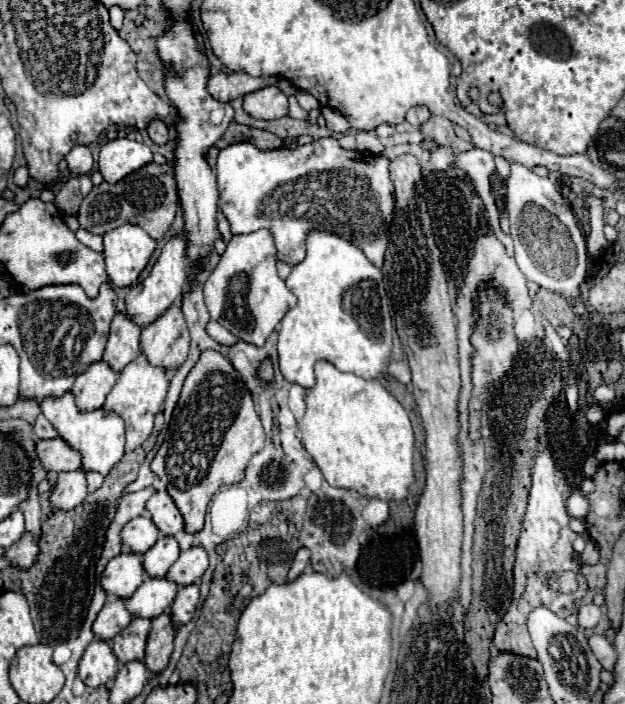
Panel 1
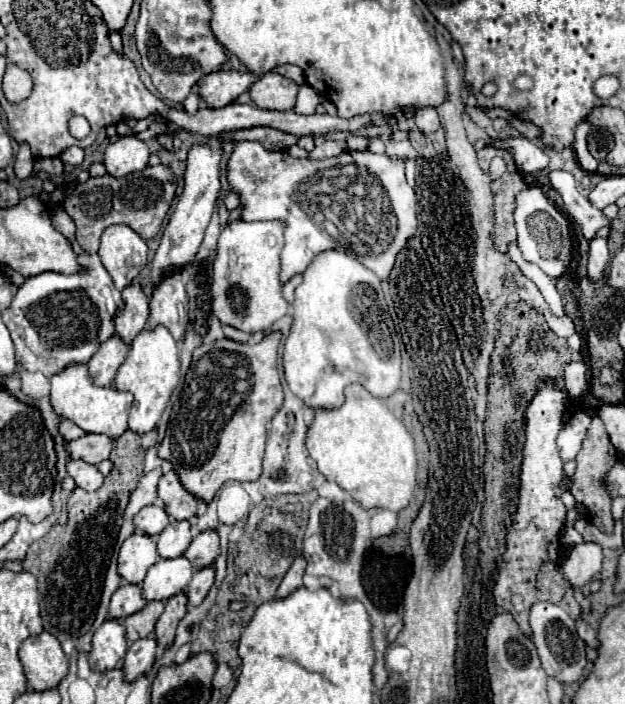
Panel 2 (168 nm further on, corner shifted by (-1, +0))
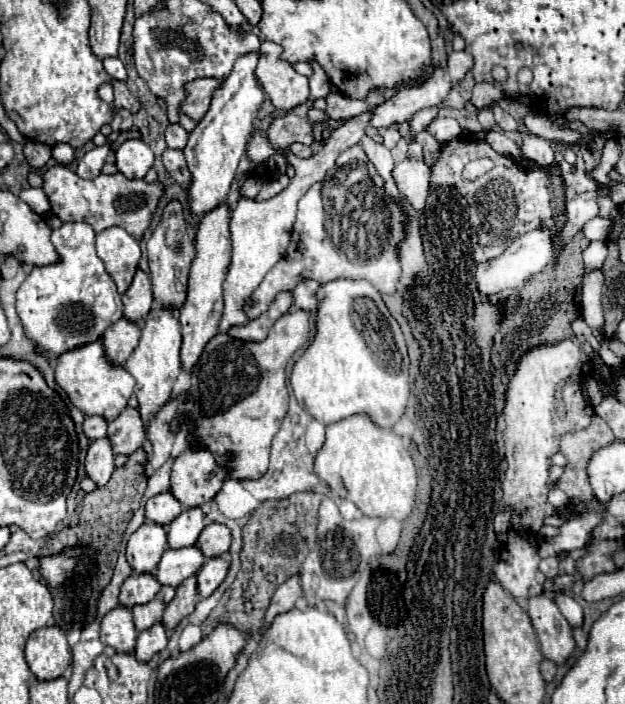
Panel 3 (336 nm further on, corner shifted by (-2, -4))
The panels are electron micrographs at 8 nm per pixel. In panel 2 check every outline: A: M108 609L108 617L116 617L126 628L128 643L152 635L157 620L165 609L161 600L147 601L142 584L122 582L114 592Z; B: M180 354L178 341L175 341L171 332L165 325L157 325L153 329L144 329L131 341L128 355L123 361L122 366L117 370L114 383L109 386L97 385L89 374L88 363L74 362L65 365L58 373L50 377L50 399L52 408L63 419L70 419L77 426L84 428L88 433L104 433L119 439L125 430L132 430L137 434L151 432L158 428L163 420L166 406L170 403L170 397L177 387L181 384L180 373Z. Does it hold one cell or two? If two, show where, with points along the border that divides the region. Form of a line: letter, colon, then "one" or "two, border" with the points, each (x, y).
A: two, border (147, 601), (141, 609), (130, 613), (122, 621)
B: two, border (112, 384), (132, 394), (132, 404), (127, 415), (128, 428)

